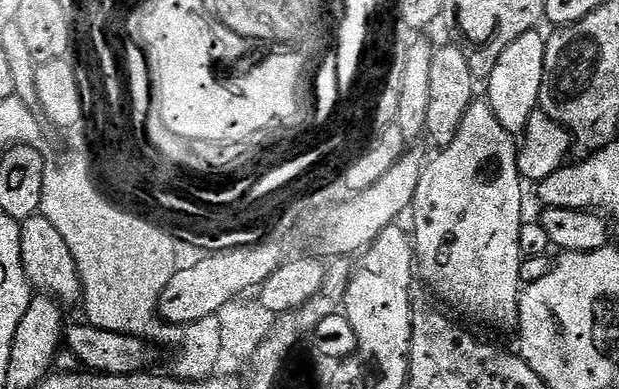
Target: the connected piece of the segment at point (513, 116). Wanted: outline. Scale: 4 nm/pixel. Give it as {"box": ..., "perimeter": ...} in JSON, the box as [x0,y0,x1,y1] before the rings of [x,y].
{"box":[486,29,547,135],"perimeter":[[[538,29],[525,32],[525,36],[517,36],[505,52],[496,60],[491,67],[487,78],[486,102],[493,108],[493,116],[510,134],[518,135],[526,131],[529,124],[529,116],[533,116],[539,110],[539,89],[543,79],[545,68],[545,48],[547,38],[539,35]]]}

